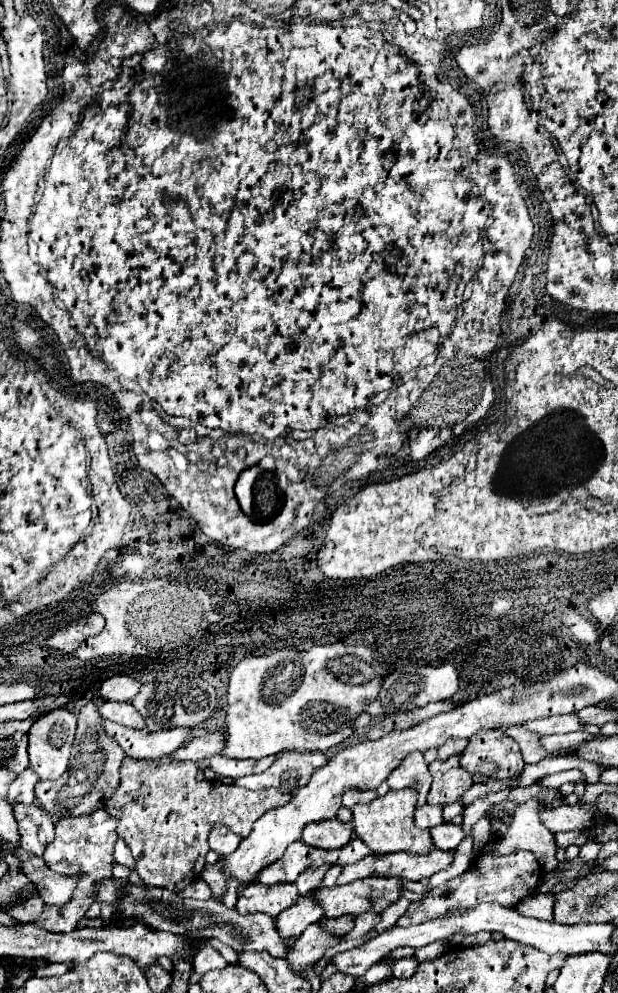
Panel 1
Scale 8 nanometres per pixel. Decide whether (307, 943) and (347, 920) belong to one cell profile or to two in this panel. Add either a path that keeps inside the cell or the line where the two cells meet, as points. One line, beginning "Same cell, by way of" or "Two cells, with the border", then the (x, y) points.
Two cells, with the border (321, 921), (323, 927), (326, 929), (326, 932), (333, 932), (335, 935), (345, 937)

